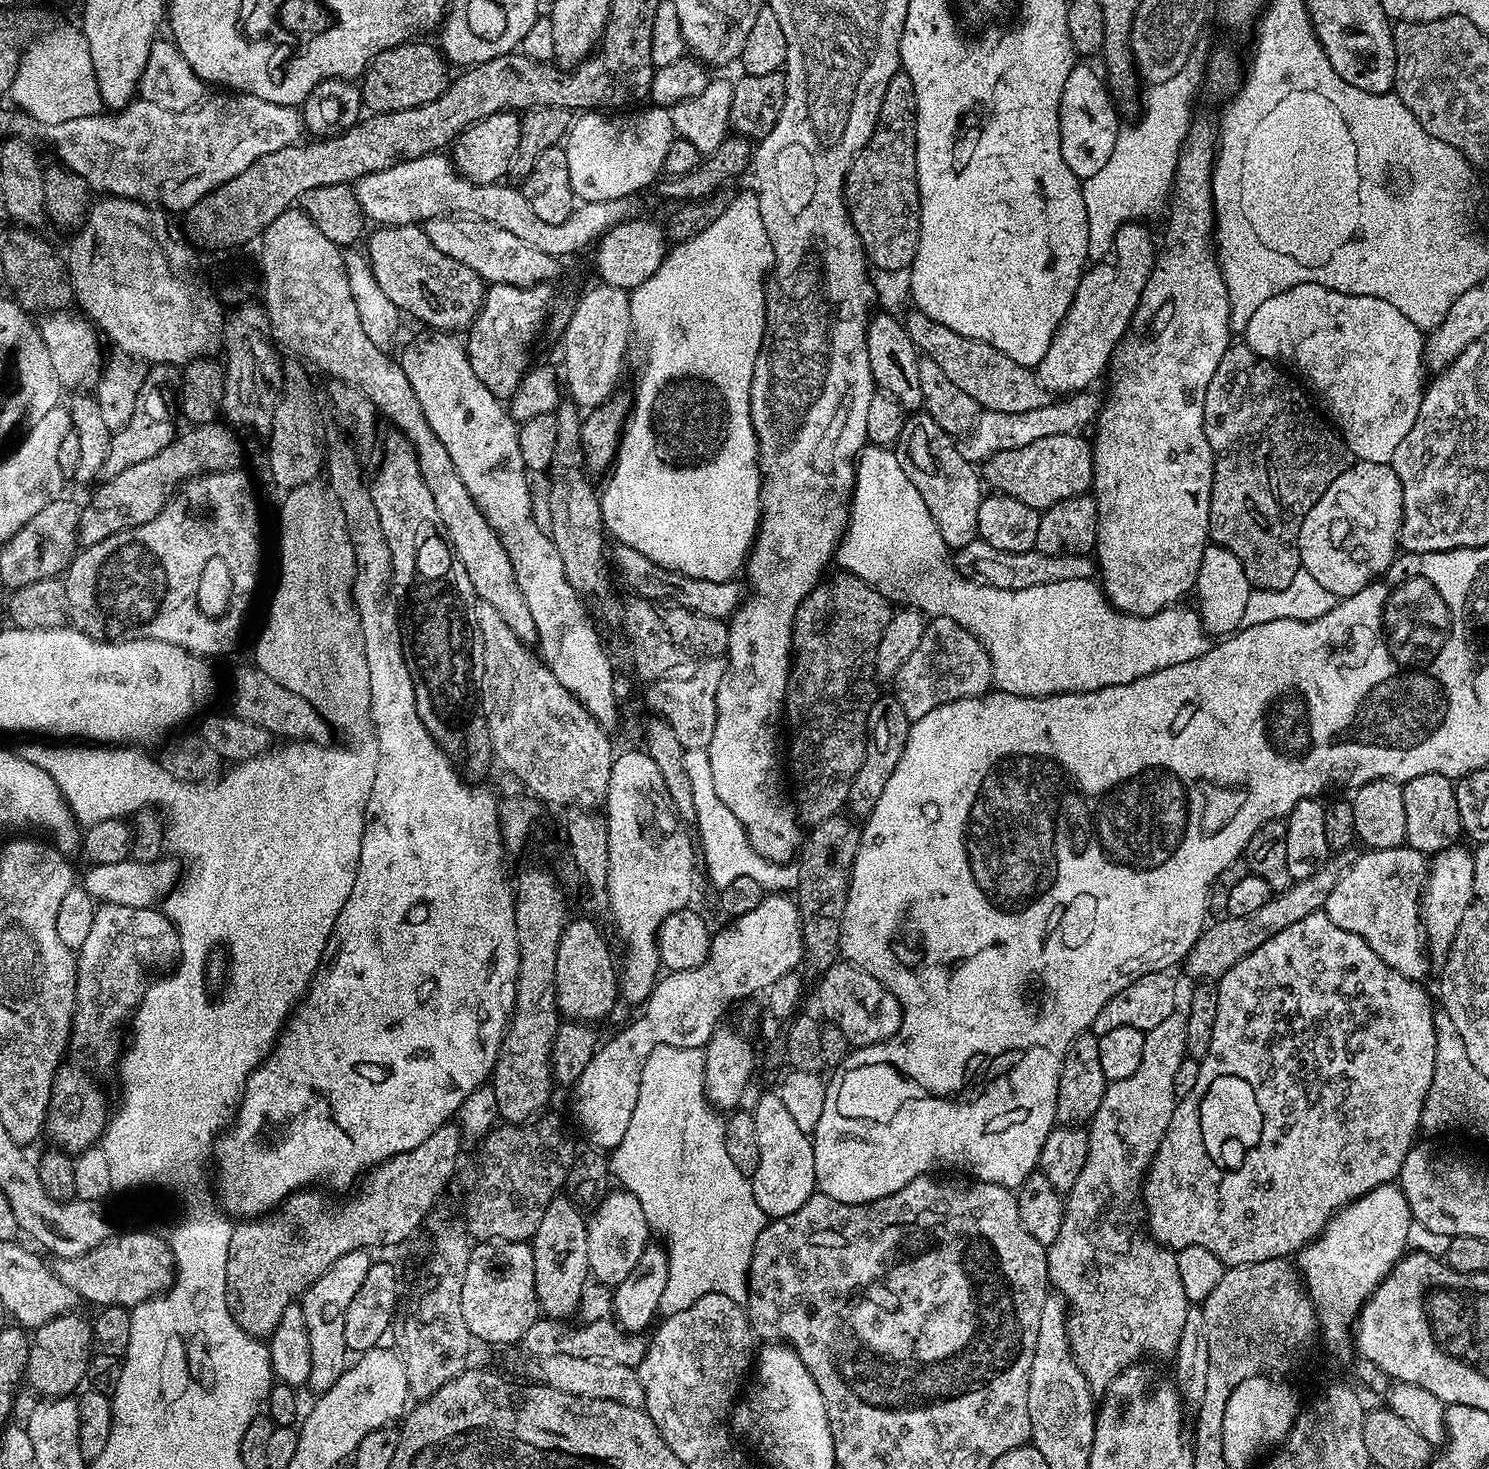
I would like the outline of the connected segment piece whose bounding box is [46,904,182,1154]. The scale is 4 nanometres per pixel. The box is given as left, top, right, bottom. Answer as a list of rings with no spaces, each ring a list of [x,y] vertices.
[[[100,904],[96,910],[94,918],[94,926],[90,929],[90,935],[86,938],[86,942],[82,942],[82,946],[78,949],[76,956],[76,1013],[72,1016],[72,1035],[70,1037],[70,1059],[61,1063],[60,1071],[56,1073],[56,1080],[52,1084],[52,1097],[48,1103],[48,1118],[46,1121],[46,1136],[53,1140],[55,1147],[59,1151],[69,1154],[79,1154],[93,1147],[103,1137],[104,1131],[110,1121],[110,1104],[108,1108],[108,1100],[104,1097],[102,1089],[96,1085],[96,1080],[87,1072],[87,1068],[108,1068],[117,1063],[118,1057],[122,1052],[122,1044],[120,1048],[120,1027],[127,1025],[131,1021],[135,1011],[140,1007],[140,1003],[144,1000],[144,993],[147,992],[150,983],[150,975],[155,968],[164,968],[160,970],[168,970],[177,963],[178,957],[181,955],[180,930],[172,923],[172,920],[164,915],[159,907],[150,908],[131,908],[130,906],[120,906],[118,904]]]

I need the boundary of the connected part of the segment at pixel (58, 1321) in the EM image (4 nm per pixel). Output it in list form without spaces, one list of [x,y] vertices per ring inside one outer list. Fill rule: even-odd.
[[[80,1314],[59,1316],[31,1333],[28,1345],[28,1363],[26,1365],[26,1380],[32,1383],[32,1388],[40,1398],[68,1398],[85,1383],[88,1375],[88,1363],[92,1357],[92,1325]]]

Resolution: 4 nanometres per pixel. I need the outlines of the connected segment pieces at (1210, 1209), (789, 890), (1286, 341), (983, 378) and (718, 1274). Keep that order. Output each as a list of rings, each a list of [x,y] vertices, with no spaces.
[[[1322,910],[1302,918],[1302,922],[1294,922],[1294,926],[1286,926],[1286,930],[1262,942],[1254,954],[1246,954],[1242,962],[1230,966],[1215,985],[1218,1008],[1214,1014],[1214,1034],[1210,1038],[1210,1050],[1199,1060],[1198,1080],[1190,1093],[1179,1097],[1170,1126],[1144,1174],[1142,1204],[1152,1239],[1173,1250],[1206,1246],[1226,1266],[1282,1260],[1315,1240],[1324,1231],[1328,1219],[1350,1202],[1378,1186],[1393,1183],[1399,1177],[1402,1162],[1406,1162],[1406,1154],[1414,1147],[1412,1139],[1421,1129],[1422,1106],[1434,1078],[1436,1017],[1424,986],[1386,966],[1358,934],[1334,926]]]
[[[685,751],[686,778],[690,778],[690,790],[694,790],[694,832],[698,837],[698,848],[702,853],[702,864],[708,867],[708,876],[712,879],[713,889],[730,886],[734,878],[754,878],[768,894],[792,894],[798,886],[798,867],[795,863],[775,864],[762,858],[750,846],[746,830],[738,818],[734,818],[722,798],[714,791],[714,773],[710,770],[710,758],[707,751]]]
[[[1321,284],[1290,286],[1290,290],[1266,298],[1266,302],[1254,310],[1242,333],[1243,343],[1254,350],[1254,354],[1280,366],[1289,364],[1314,391],[1324,392],[1324,400],[1336,419],[1335,427],[1353,457],[1379,464],[1391,461],[1402,438],[1410,434],[1414,418],[1418,418],[1426,387],[1425,339],[1422,329],[1410,322],[1398,306],[1390,306],[1390,302],[1373,296],[1342,294]]]
[[[912,310],[903,326],[910,334],[914,346],[927,359],[938,362],[950,382],[962,390],[962,394],[970,394],[974,402],[978,402],[985,412],[1025,412],[1031,408],[1043,408],[1049,403],[1049,393],[1040,387],[1036,373],[1031,368],[1023,368],[1014,358],[1006,358],[1002,350],[994,350],[992,344],[981,340],[971,340],[962,334],[954,334],[950,326],[942,326],[934,322],[925,312]]]
[[[658,1046],[644,1060],[642,1082],[626,1138],[610,1152],[610,1172],[620,1179],[619,1187],[634,1194],[646,1214],[653,1233],[664,1236],[668,1254],[666,1290],[662,1290],[660,1312],[673,1316],[711,1292],[726,1294],[737,1302],[748,1298],[748,1269],[754,1244],[762,1234],[766,1217],[754,1198],[752,1181],[730,1158],[724,1141],[725,1121],[708,1103],[704,1089],[704,1048]]]

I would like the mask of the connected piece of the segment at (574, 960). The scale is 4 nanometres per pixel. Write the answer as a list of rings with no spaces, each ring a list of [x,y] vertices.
[[[569,919],[562,942],[558,942],[558,982],[556,983],[561,1017],[572,1022],[604,1020],[618,1000],[618,964],[612,961],[608,940],[592,920]]]

